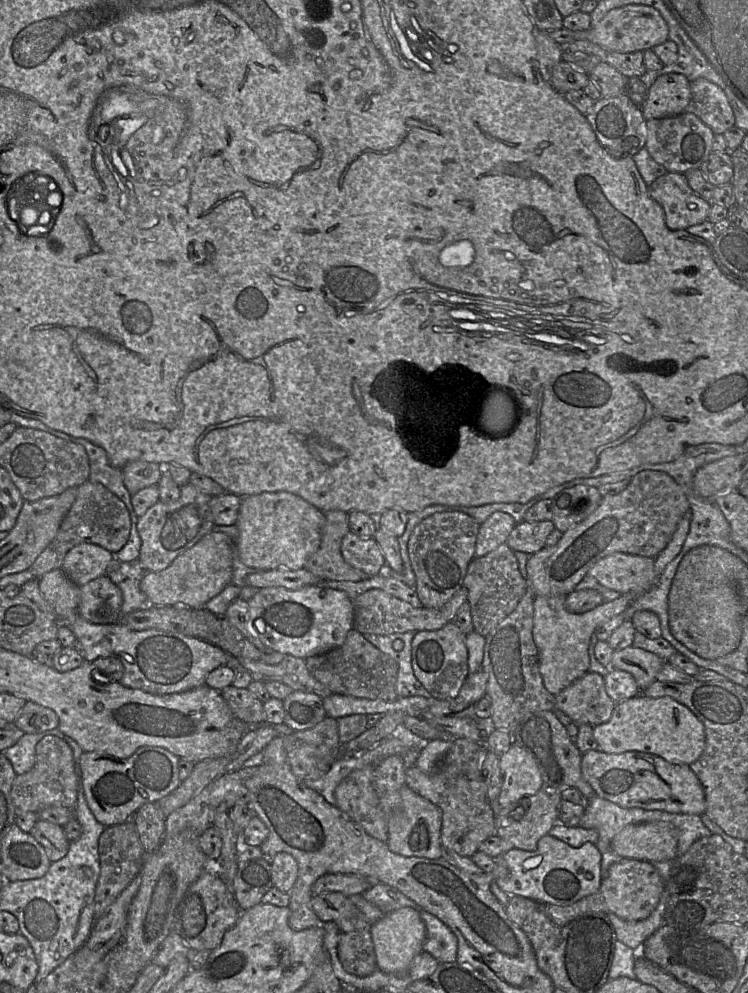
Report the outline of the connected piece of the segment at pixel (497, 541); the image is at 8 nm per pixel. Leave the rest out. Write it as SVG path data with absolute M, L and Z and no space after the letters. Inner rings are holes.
M497 511L491 514L479 525L475 557L485 556L501 544L506 544L515 524L514 519L505 512Z

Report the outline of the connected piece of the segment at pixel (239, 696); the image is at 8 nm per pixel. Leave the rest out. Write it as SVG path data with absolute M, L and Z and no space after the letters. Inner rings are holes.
M230 685L221 690L221 695L235 718L247 724L264 723L263 703L246 688L237 688Z

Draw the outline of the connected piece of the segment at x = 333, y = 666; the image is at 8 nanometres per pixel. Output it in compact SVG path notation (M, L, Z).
M351 629L339 647L304 659L308 672L332 694L342 694L369 700L394 701L398 698L396 682L398 663L365 640L364 636Z

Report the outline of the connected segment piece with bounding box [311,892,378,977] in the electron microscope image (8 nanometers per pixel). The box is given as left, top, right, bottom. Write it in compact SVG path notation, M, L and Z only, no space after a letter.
M324 892L314 895L312 908L322 923L334 922L339 928L338 957L346 972L365 977L375 972L377 960L371 938L371 924L362 911L352 903L350 897L340 892Z

